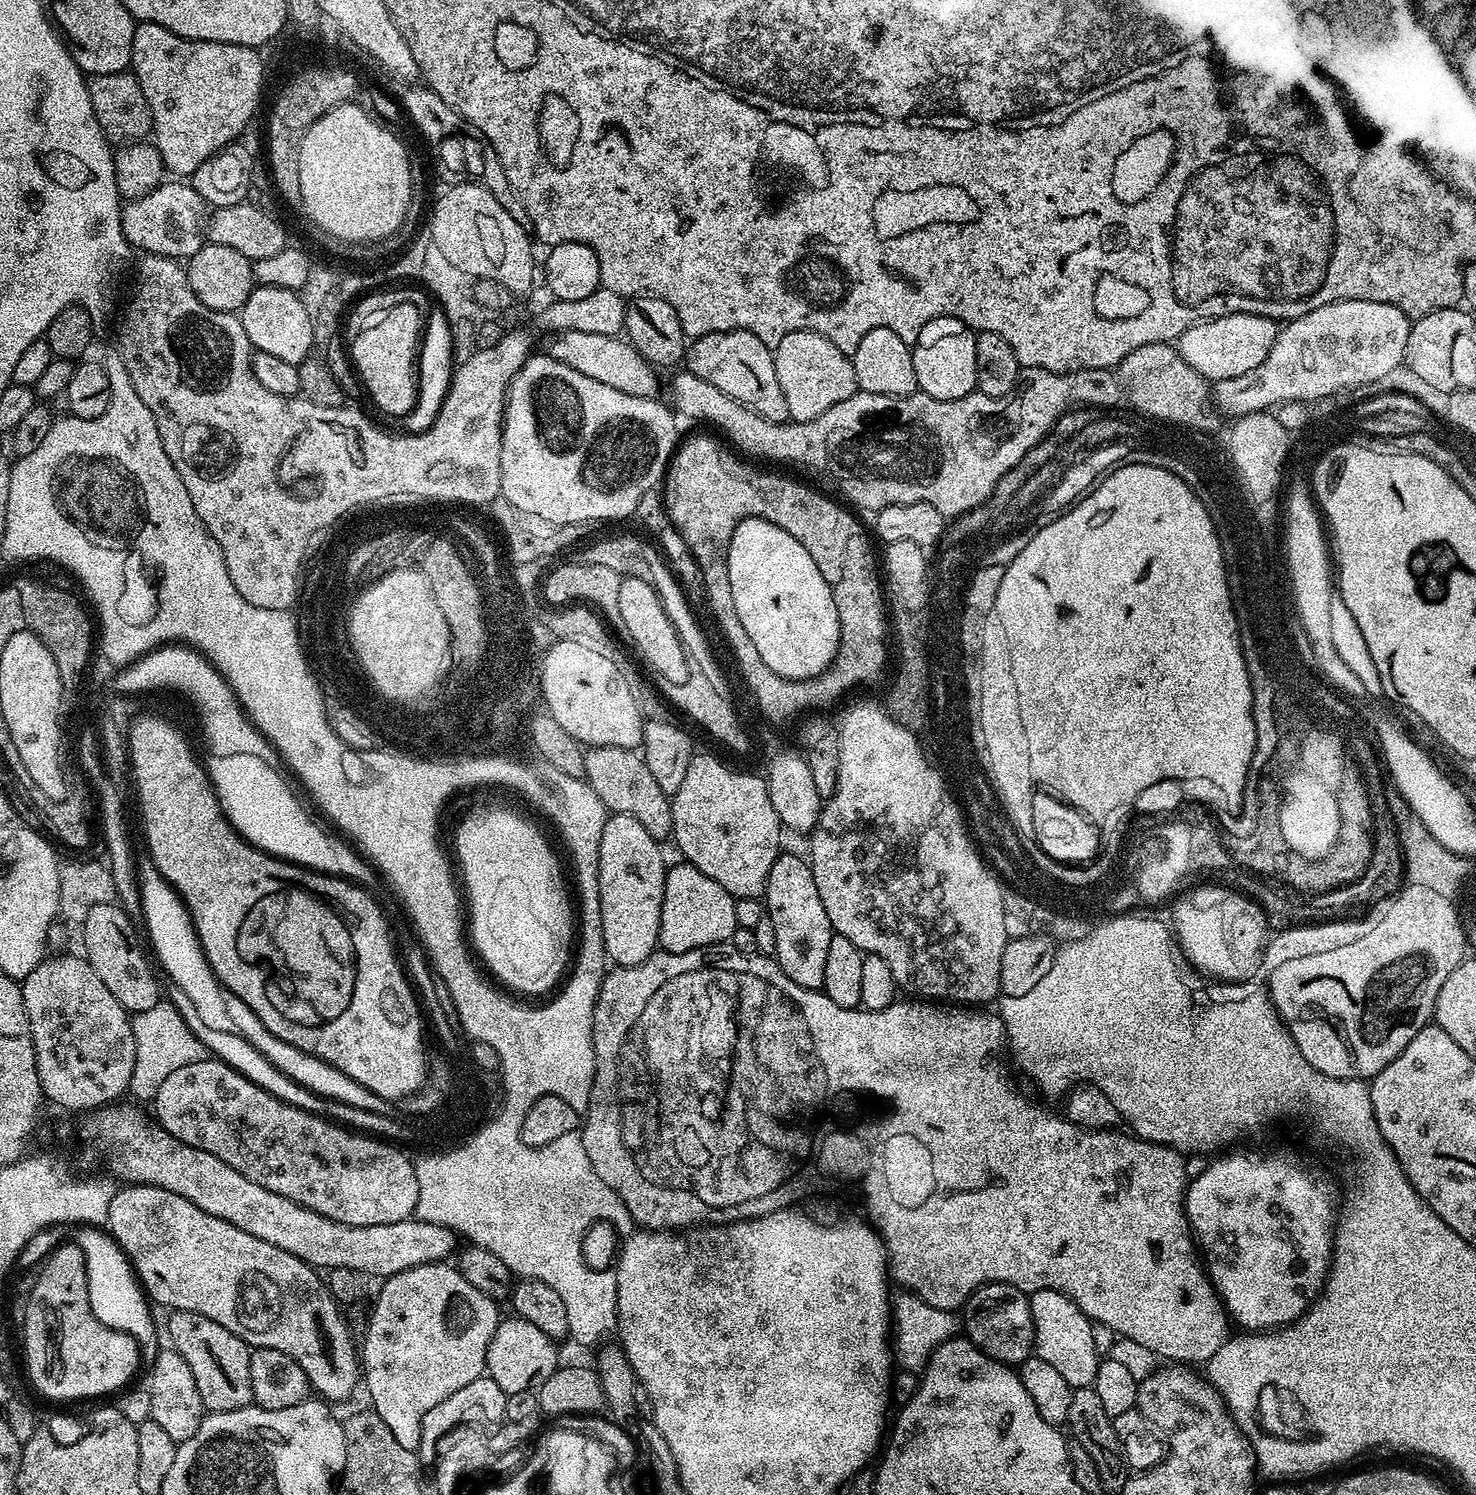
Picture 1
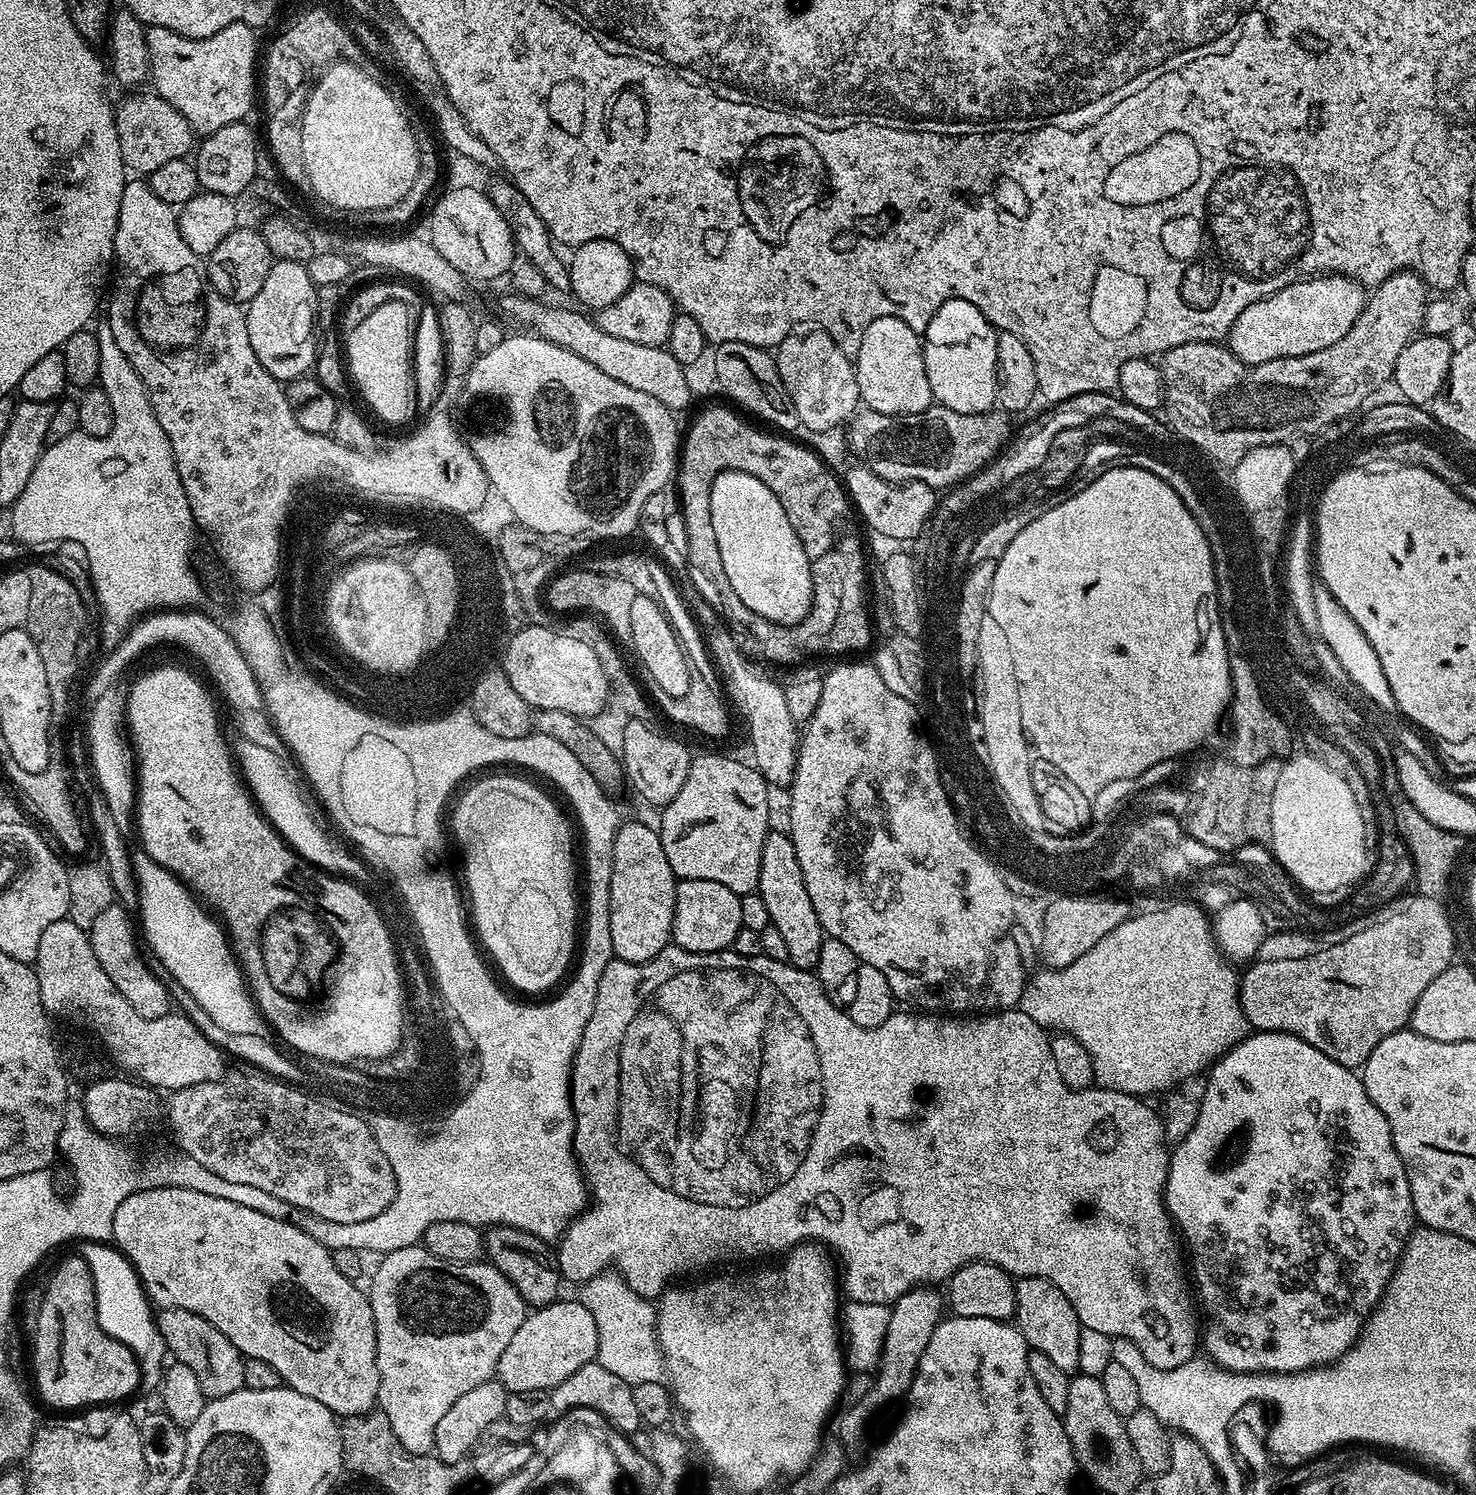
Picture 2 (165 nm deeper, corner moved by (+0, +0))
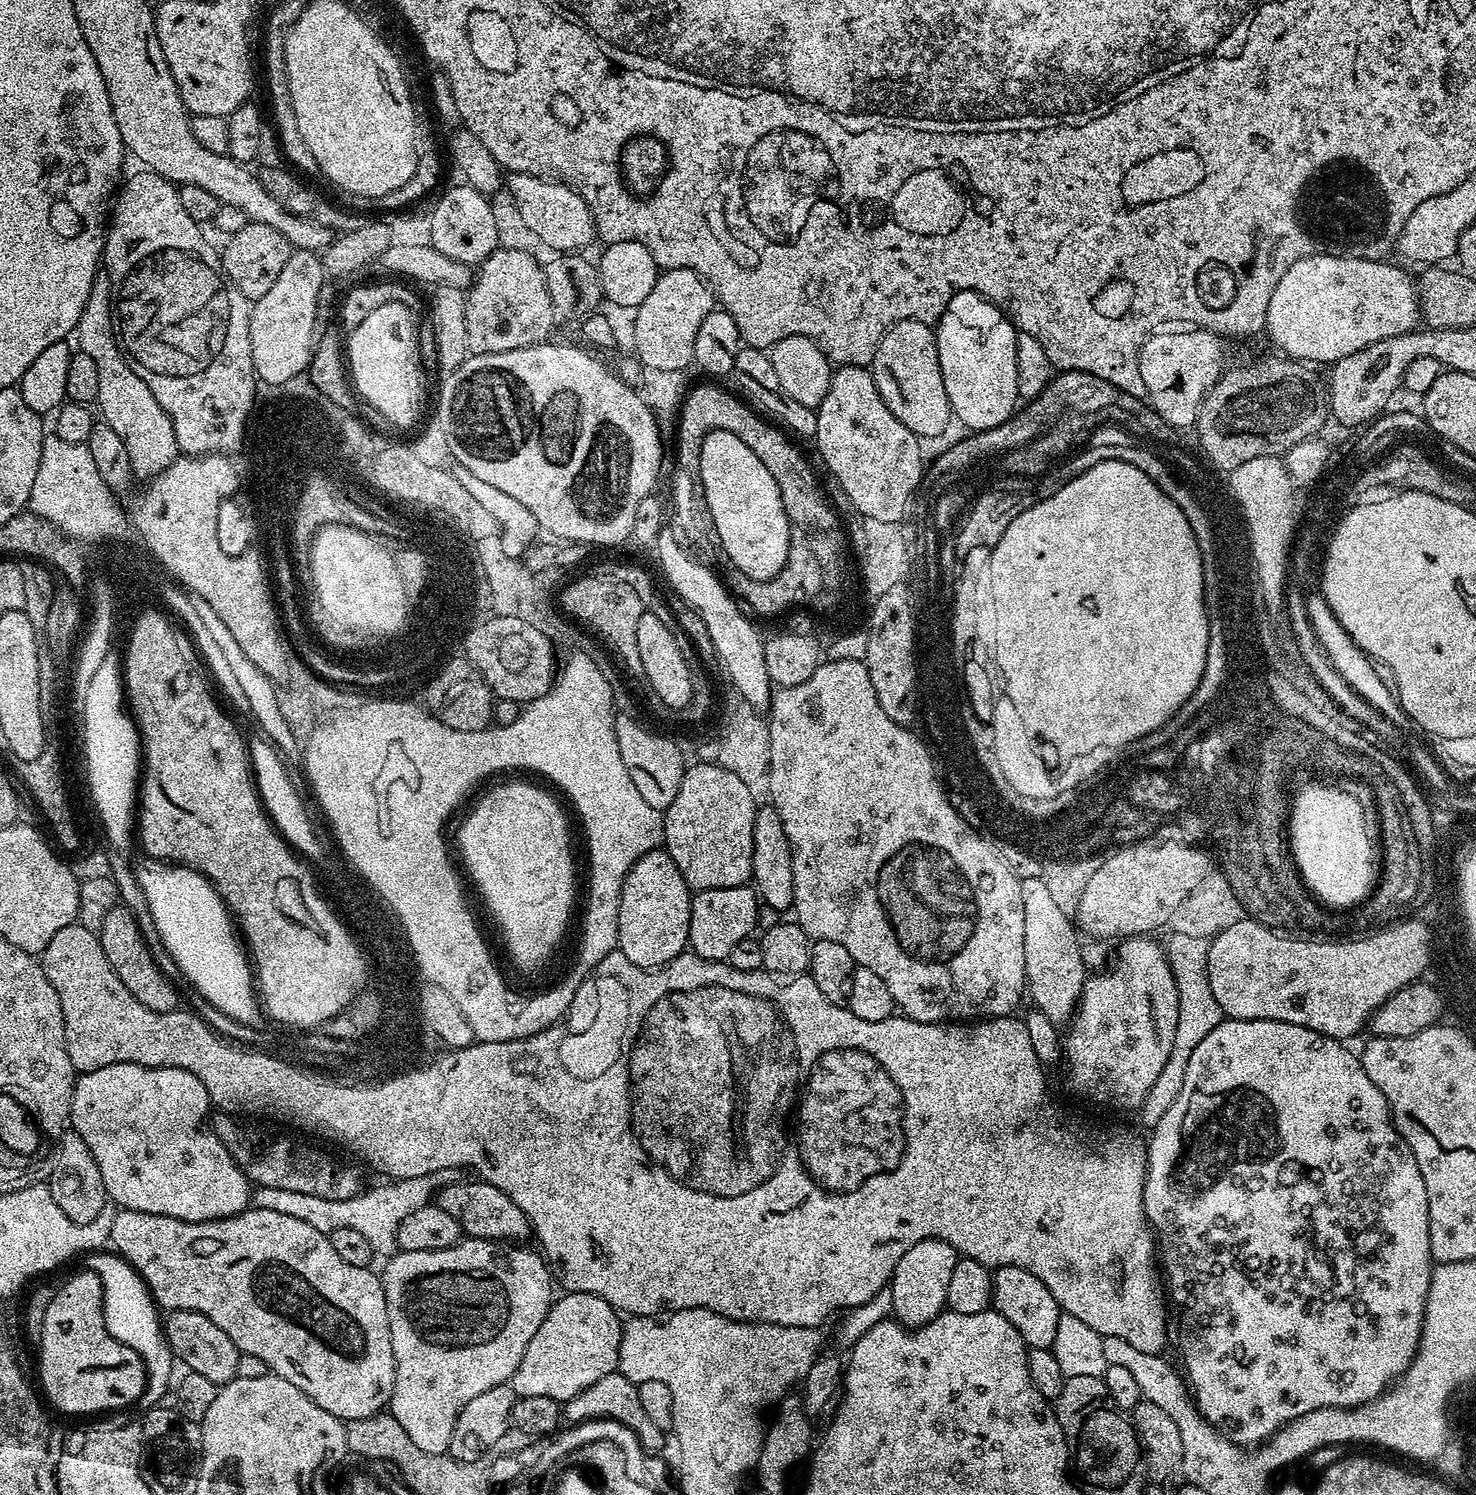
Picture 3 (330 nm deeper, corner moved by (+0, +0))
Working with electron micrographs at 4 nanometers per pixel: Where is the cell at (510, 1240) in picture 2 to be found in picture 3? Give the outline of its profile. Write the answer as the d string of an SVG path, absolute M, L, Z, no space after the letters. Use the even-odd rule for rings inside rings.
M471 1178L460 1180L457 1184L448 1184L435 1193L434 1202L446 1214L458 1218L461 1233L474 1240L494 1240L497 1242L524 1242L533 1235L530 1222L518 1205L510 1202L510 1198L498 1186L490 1186L485 1180Z

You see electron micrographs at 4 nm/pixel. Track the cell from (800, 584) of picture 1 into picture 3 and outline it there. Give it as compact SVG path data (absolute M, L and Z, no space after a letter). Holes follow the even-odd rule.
M714 430L704 436L698 457L698 482L704 488L714 534L722 542L730 562L755 580L772 580L786 566L793 529L774 482L774 474L762 466L758 454L730 430Z

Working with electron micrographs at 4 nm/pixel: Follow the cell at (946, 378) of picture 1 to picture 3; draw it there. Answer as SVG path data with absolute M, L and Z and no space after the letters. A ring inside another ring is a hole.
M956 292L934 328L938 346L938 362L950 398L953 417L973 433L990 430L1012 417L1018 408L1018 358L1016 357L1017 330L1012 321L977 292Z

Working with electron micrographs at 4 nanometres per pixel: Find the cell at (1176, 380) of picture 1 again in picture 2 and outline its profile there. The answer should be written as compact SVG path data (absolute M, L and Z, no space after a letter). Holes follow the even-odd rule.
M1402 271L1396 272L1390 278L1386 278L1386 282L1375 285L1373 294L1365 303L1362 314L1356 319L1355 326L1347 332L1338 342L1334 342L1334 346L1326 346L1326 350L1318 350L1310 354L1302 354L1301 356L1287 356L1286 358L1274 358L1270 362L1262 362L1261 364L1247 364L1242 362L1228 349L1223 343L1209 342L1203 340L1202 342L1186 342L1182 346L1174 346L1169 352L1163 353L1162 359L1159 361L1158 367L1160 376L1164 379L1164 399L1162 401L1163 411L1168 411L1166 416L1167 423L1170 425L1173 433L1177 432L1181 441L1187 442L1192 448L1199 450L1203 455L1208 455L1210 459L1217 460L1220 464L1232 466L1237 457L1242 456L1248 448L1253 445L1265 444L1271 440L1284 439L1287 435L1290 426L1301 429L1302 432L1319 428L1321 424L1327 424L1329 420L1339 417L1344 419L1344 412L1349 409L1358 410L1358 406L1362 406L1369 397L1373 394L1379 393L1383 386L1383 382L1388 377L1388 373L1394 370L1394 366L1398 362L1398 354L1402 354L1402 350L1411 340L1415 340L1418 333L1423 329L1424 312L1428 309L1430 301L1430 289L1424 280L1416 272Z

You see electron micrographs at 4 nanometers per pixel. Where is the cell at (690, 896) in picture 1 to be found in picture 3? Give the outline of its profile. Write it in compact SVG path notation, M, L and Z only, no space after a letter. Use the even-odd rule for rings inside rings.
M748 884L696 892L690 906L688 948L691 955L700 956L704 960L727 961L736 943L749 939L757 931L756 919L760 906L755 887Z

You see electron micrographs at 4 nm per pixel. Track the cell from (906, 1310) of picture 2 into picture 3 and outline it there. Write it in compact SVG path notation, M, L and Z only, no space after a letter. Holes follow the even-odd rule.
M923 1240L918 1242L918 1246L910 1246L910 1250L898 1258L898 1266L894 1266L892 1271L891 1315L904 1327L915 1330L923 1328L945 1311L948 1303L946 1289L950 1287L950 1277L954 1275L957 1259L956 1248L941 1240Z

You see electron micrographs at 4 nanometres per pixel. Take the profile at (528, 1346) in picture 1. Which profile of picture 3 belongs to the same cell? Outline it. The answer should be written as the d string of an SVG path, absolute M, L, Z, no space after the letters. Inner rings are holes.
M569 1292L561 1297L561 1300L553 1299L546 1318L542 1318L542 1326L538 1326L534 1338L530 1338L530 1346L526 1346L526 1354L522 1354L522 1362L518 1362L518 1370L514 1370L510 1383L517 1396L541 1396L563 1402L574 1398L574 1394L582 1394L586 1386L594 1386L598 1378L606 1378L606 1374L619 1369L622 1320L616 1309L594 1294Z

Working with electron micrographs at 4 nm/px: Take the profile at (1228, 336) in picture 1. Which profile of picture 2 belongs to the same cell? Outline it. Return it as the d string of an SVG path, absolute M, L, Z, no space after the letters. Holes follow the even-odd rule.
M1320 274L1315 278L1298 280L1265 300L1246 306L1246 310L1242 310L1242 314L1238 314L1238 318L1232 323L1232 328L1226 337L1226 346L1238 359L1247 364L1261 364L1270 362L1274 358L1301 356L1326 350L1326 346L1334 346L1334 342L1341 340L1355 326L1365 303L1366 288L1359 280L1339 274Z

